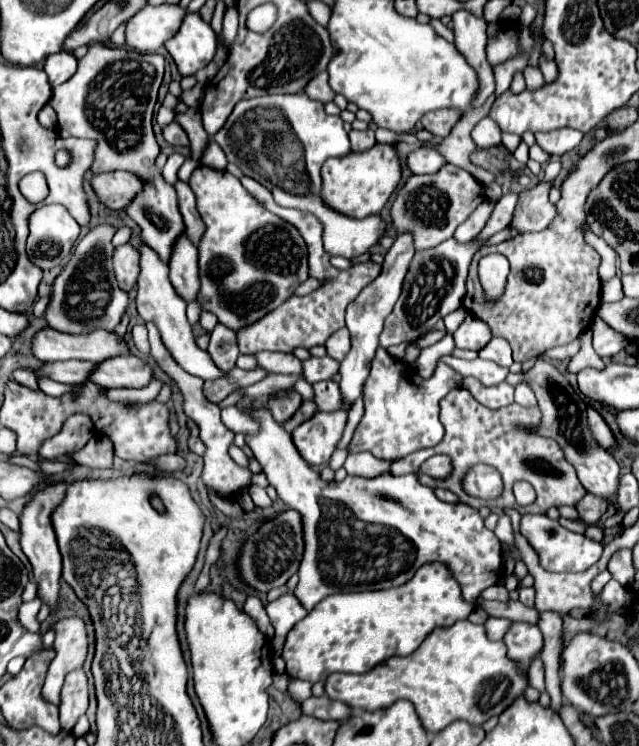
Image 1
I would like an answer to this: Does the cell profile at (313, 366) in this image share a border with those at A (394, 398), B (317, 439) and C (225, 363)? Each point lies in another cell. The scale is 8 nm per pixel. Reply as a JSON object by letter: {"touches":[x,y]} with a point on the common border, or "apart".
{"A":"apart","B":"apart","C":"apart"}

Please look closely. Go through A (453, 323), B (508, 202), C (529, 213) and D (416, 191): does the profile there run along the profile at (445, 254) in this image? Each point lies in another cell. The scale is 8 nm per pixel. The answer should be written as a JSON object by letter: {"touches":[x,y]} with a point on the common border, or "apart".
{"A":{"touches":[451,311]},"B":{"touches":[494,233]},"C":{"touches":[516,228]},"D":{"touches":[434,247]}}

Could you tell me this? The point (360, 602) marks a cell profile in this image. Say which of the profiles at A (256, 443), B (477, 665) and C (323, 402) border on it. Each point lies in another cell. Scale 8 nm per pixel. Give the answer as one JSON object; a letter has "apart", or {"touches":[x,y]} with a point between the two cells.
{"A":{"touches":[403,585]},"B":{"touches":[396,655]},"C":"apart"}

